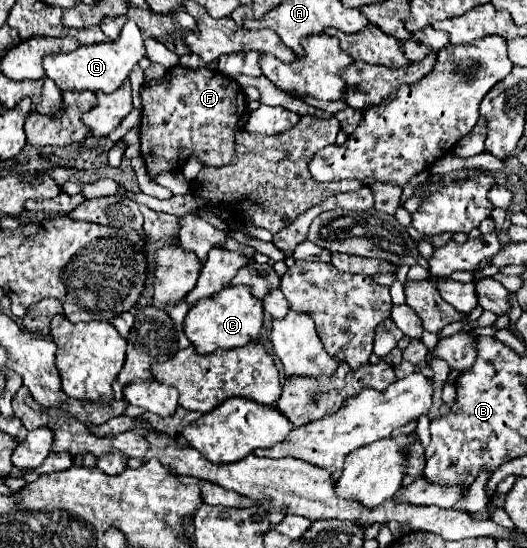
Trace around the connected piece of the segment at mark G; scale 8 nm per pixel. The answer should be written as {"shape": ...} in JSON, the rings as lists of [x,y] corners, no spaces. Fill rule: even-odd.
{"shape":[[[125,22],[121,34],[113,42],[101,42],[101,44],[91,44],[91,46],[79,46],[73,52],[59,52],[59,54],[45,54],[43,58],[43,70],[47,78],[51,78],[63,92],[65,90],[103,90],[103,92],[113,92],[121,86],[121,82],[129,76],[133,66],[145,56],[145,46],[143,46],[143,36],[141,30],[137,28],[135,22]]]}

